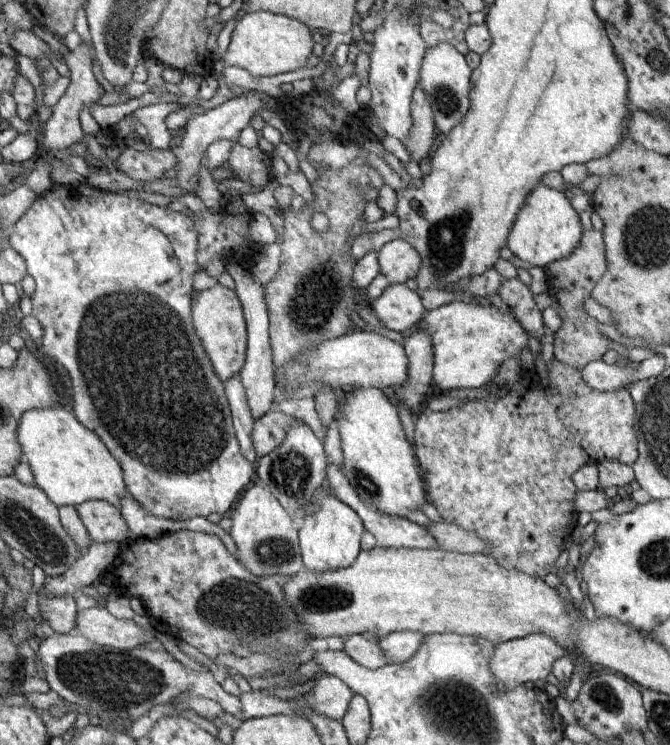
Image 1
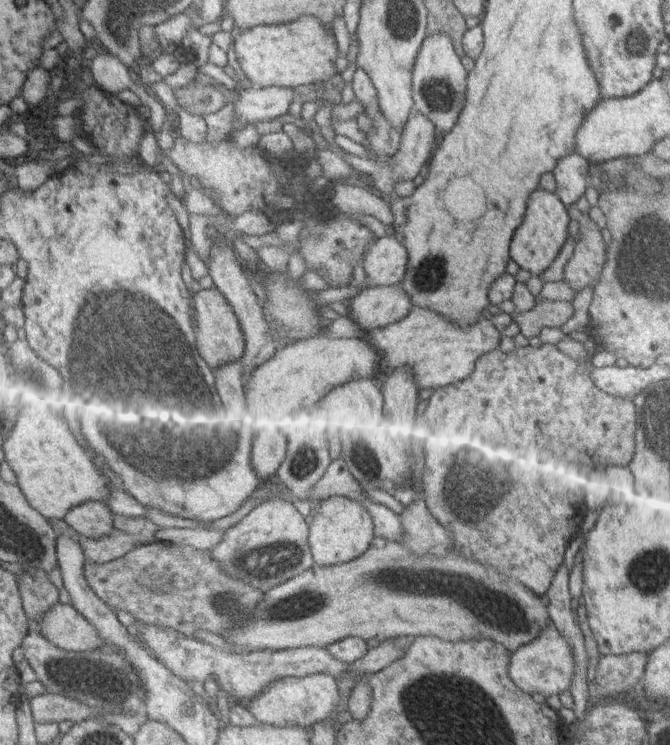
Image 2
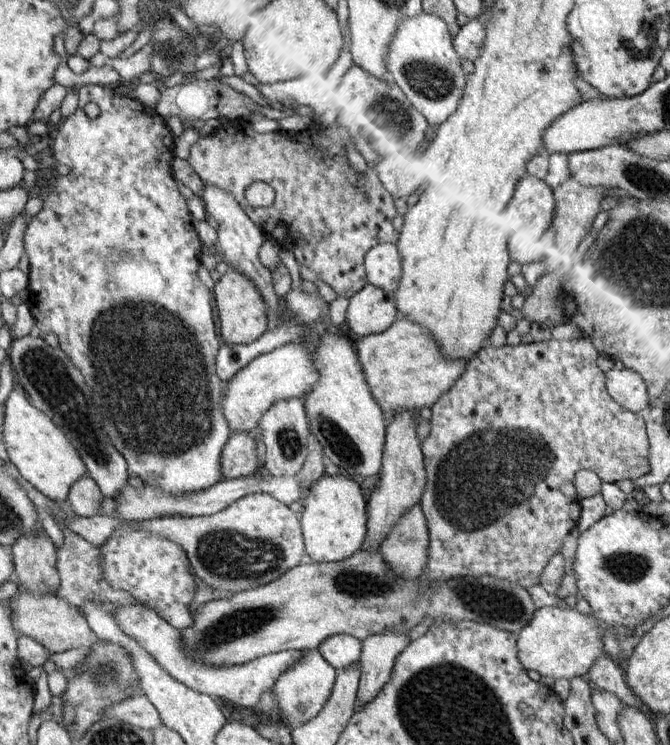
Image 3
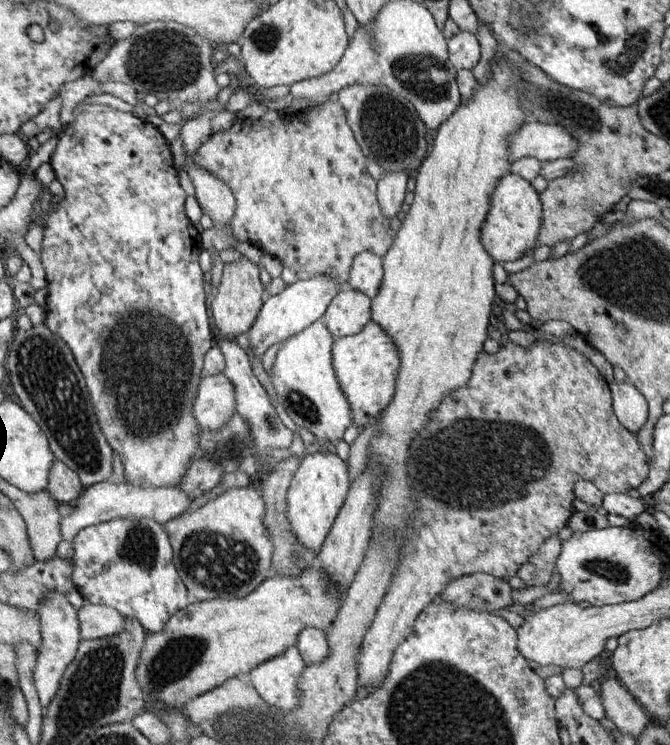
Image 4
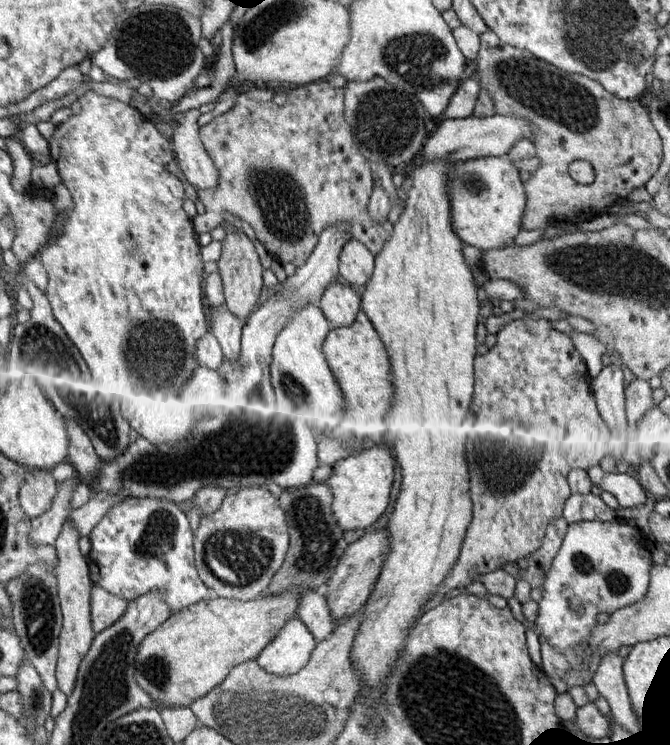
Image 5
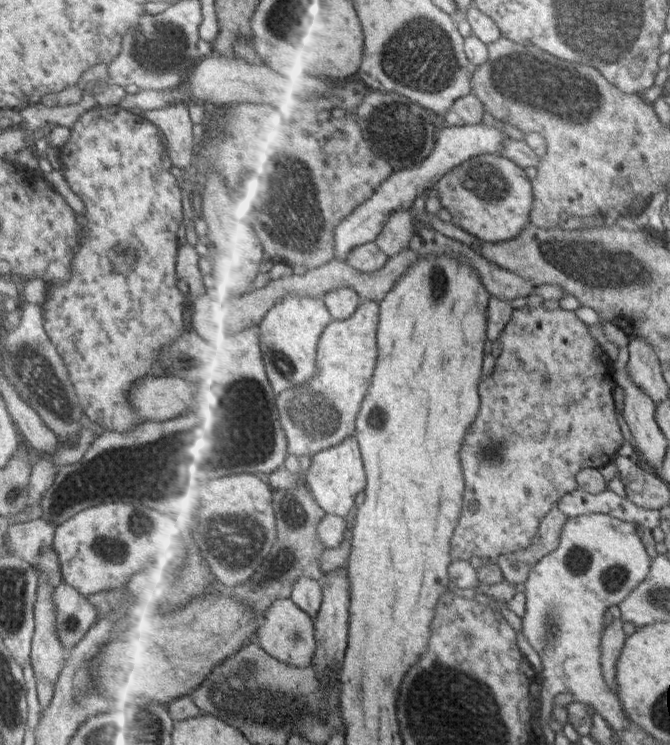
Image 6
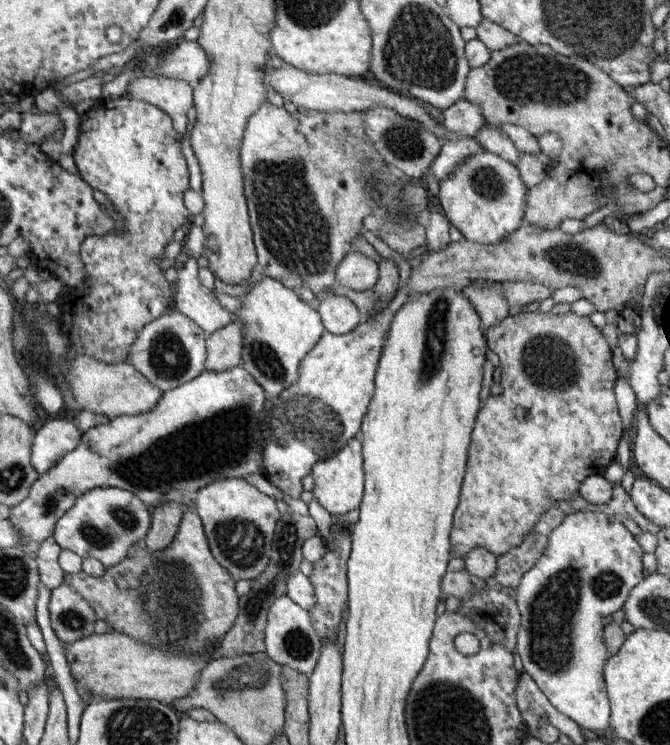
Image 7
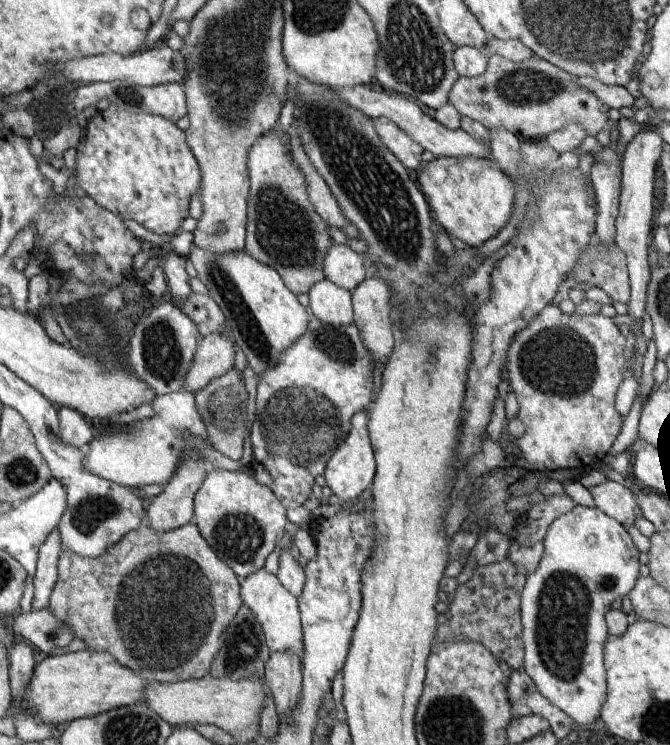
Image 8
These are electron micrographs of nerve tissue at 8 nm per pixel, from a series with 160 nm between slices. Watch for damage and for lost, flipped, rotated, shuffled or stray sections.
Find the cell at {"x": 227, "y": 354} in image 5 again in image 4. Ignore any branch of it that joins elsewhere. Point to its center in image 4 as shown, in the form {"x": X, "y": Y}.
{"x": 251, "y": 400}

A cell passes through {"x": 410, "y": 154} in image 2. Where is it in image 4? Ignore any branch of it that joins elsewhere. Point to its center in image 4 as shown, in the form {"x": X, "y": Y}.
{"x": 391, "y": 190}

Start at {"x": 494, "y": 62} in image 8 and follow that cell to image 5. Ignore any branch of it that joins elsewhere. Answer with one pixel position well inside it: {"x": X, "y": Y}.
{"x": 574, "y": 117}

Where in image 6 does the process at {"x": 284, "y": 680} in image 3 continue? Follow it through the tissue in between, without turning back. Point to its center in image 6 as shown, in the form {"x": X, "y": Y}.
{"x": 289, "y": 633}

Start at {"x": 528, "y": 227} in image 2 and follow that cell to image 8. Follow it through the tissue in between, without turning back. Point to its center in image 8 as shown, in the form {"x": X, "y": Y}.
{"x": 473, "y": 200}

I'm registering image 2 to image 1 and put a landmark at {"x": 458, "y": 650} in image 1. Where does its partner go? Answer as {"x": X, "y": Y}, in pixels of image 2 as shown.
{"x": 463, "y": 657}

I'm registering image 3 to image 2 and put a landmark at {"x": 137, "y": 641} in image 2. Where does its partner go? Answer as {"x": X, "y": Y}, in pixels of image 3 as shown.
{"x": 146, "y": 640}

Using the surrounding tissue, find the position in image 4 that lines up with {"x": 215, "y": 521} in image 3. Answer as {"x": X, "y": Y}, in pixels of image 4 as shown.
{"x": 199, "y": 524}

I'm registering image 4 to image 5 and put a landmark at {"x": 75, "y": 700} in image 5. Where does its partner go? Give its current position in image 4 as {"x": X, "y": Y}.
{"x": 53, "y": 710}

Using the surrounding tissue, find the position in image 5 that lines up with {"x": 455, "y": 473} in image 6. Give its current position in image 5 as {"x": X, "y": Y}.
{"x": 475, "y": 475}

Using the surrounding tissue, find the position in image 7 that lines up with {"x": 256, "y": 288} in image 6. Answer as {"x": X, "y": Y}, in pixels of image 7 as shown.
{"x": 259, "y": 302}

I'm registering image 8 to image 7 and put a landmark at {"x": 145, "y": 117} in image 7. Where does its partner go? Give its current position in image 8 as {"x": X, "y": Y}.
{"x": 142, "y": 124}

